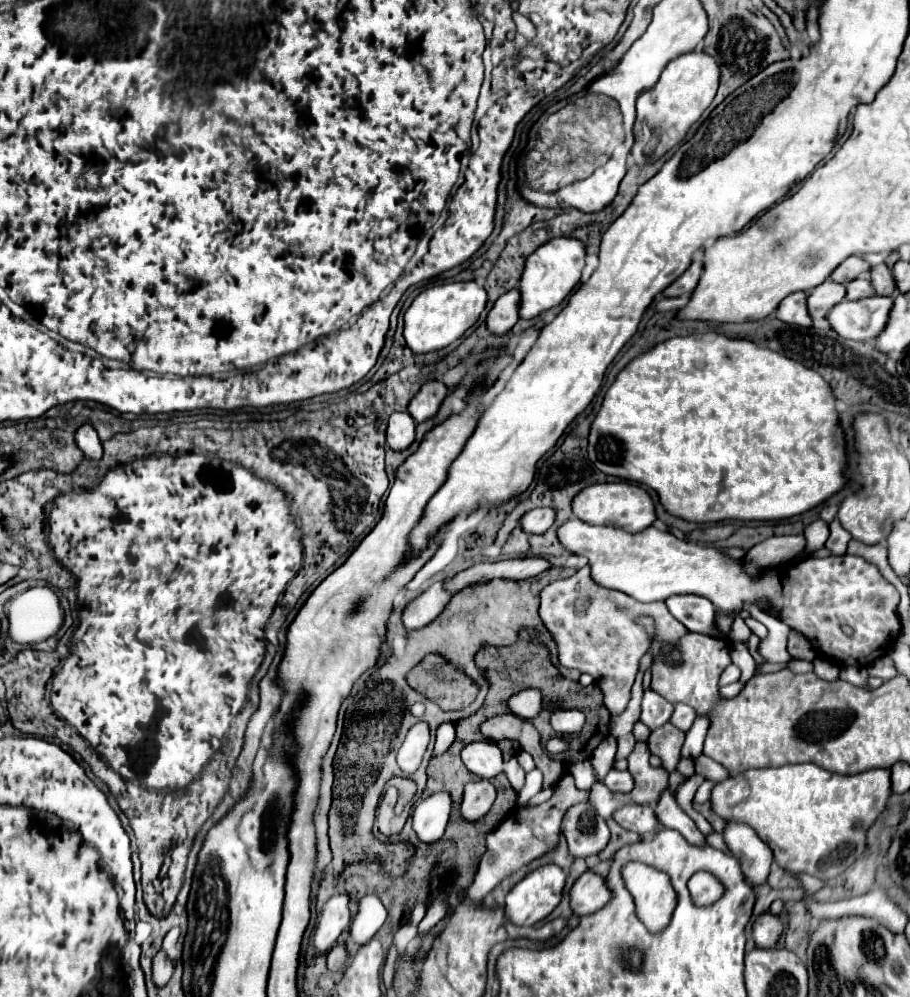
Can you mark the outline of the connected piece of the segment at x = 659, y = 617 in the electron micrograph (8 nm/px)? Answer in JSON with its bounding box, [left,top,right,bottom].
[540,567,686,715]

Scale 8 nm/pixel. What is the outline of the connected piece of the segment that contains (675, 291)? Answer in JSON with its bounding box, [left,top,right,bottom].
[664,259,704,297]

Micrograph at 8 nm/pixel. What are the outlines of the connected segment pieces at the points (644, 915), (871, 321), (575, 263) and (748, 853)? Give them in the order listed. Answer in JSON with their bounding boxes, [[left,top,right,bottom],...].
[[622,862,676,931],[828,295,894,341],[520,237,586,319],[724,821,774,885]]

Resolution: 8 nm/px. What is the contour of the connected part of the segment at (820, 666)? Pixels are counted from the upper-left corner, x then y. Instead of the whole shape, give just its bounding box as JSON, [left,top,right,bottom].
[814,659,838,681]

